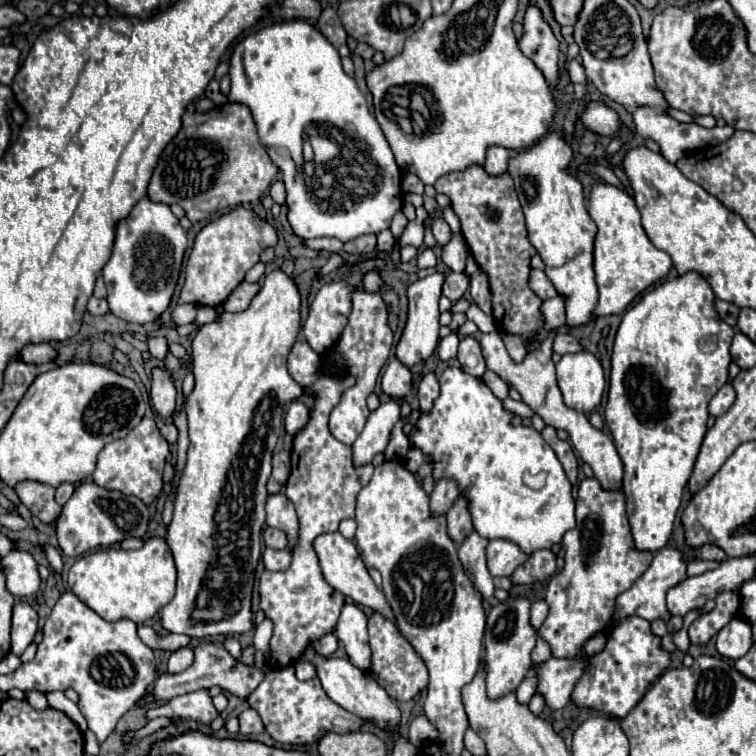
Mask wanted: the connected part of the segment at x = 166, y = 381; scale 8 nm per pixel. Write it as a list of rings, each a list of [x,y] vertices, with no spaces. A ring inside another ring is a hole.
[[[153,368],[151,404],[153,404],[155,412],[163,418],[169,418],[175,410],[175,386],[165,368]]]

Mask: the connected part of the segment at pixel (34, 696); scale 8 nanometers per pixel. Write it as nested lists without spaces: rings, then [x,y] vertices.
[[[37,690],[27,692],[27,702],[29,702],[35,710],[47,710],[47,708],[49,708],[45,694],[43,694],[43,692],[37,692]]]

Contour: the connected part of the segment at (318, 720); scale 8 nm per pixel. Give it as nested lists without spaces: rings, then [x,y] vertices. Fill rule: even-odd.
[[[293,664],[271,670],[265,674],[261,684],[247,696],[247,702],[253,710],[259,712],[267,734],[281,742],[281,744],[293,744],[293,746],[303,746],[321,740],[327,732],[357,732],[363,726],[363,718],[343,710],[339,704],[335,704],[325,690],[321,688],[321,682],[317,678],[301,682],[295,678],[295,668]]]

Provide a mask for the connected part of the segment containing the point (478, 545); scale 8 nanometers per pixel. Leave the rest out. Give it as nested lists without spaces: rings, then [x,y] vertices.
[[[471,532],[459,546],[459,560],[463,564],[463,572],[469,576],[483,600],[493,596],[493,578],[485,564],[485,544],[485,538],[481,538],[477,532]]]

